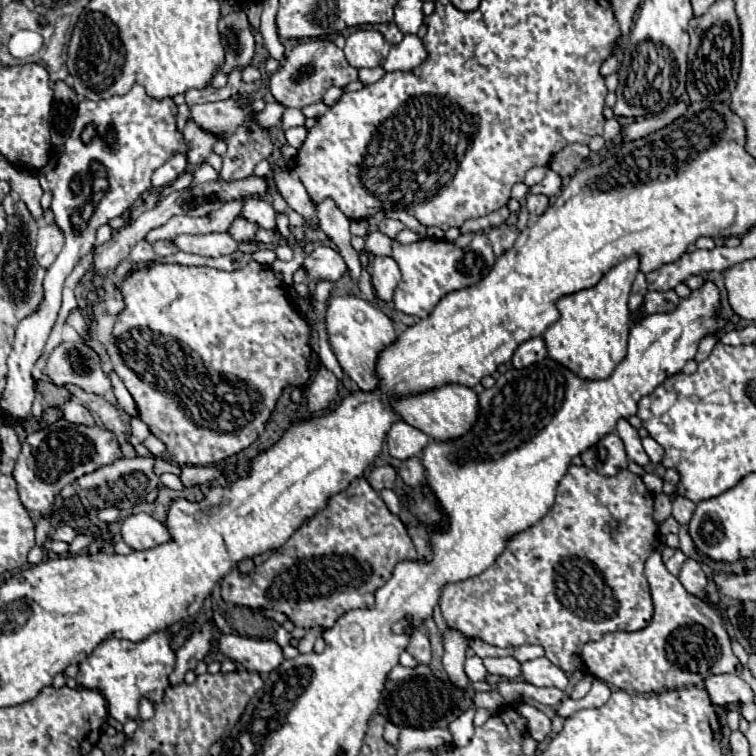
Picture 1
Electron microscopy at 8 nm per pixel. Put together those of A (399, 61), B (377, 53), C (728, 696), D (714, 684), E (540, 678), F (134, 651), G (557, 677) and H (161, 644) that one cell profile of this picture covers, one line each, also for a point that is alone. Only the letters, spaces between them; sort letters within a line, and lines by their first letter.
A
B
C D
E G
F H

